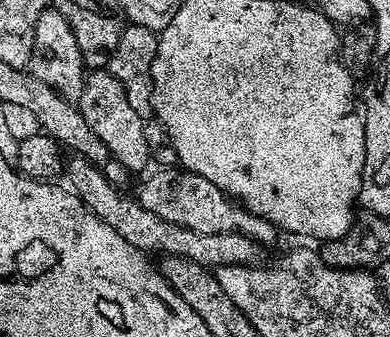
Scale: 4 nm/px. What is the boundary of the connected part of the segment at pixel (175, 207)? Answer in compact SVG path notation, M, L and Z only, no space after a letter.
M158 167L153 171L155 173L145 174L147 177L139 183L138 193L136 192L136 199L144 211L152 211L152 215L160 215L160 219L168 219L168 223L176 223L176 227L191 229L199 235L239 233L251 237L263 247L269 247L280 237L278 226L248 212L235 198L220 191L216 183L208 183L204 175L196 175L181 167Z

